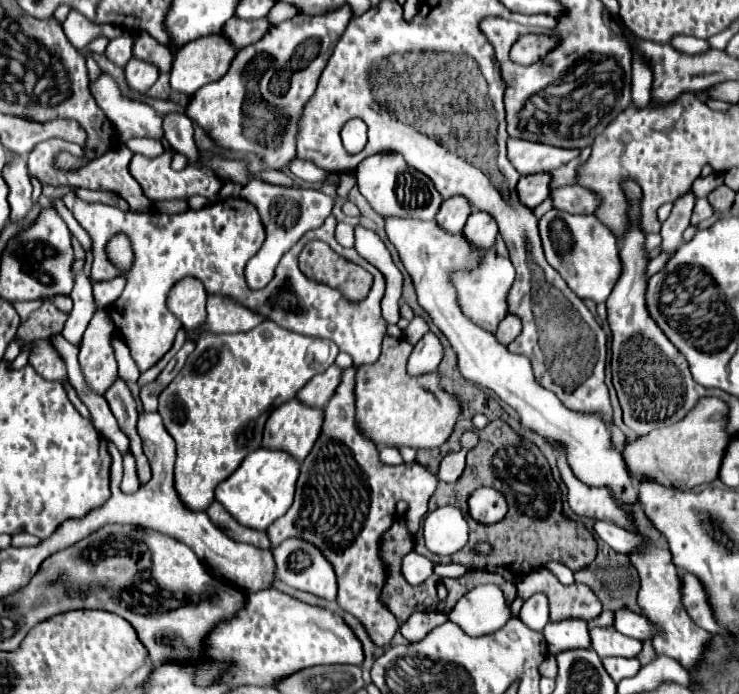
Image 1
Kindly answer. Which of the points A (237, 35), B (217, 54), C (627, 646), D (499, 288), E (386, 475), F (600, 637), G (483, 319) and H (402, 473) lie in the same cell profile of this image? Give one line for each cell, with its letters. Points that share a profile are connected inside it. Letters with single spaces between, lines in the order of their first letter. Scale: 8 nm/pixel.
A
B
C F
D G
E H

